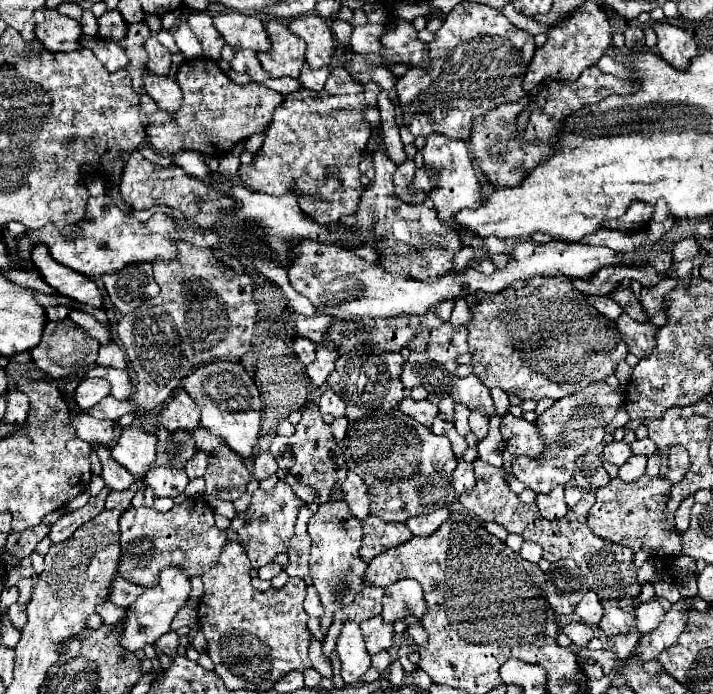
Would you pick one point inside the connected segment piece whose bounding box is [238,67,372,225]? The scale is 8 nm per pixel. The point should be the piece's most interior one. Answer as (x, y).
(313, 146)

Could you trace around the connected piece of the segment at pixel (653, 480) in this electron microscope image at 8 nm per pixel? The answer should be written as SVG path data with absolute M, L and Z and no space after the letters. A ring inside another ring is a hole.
M678 445L670 449L670 465L664 477L642 475L638 480L629 483L618 477L612 479L610 485L596 491L596 503L592 505L588 513L590 531L622 547L630 547L634 553L640 549L658 551L662 557L668 557L668 561L662 563L664 567L668 567L670 559L682 555L682 535L678 535L676 529L666 527L666 503L670 499L672 485L676 485L688 473L688 469L690 469L688 451ZM678 473L680 473L680 479L678 479ZM622 493L628 493L628 495L620 497ZM616 495L618 495L618 501L616 501Z

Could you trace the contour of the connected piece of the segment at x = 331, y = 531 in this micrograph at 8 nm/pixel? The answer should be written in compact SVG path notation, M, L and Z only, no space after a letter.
M330 501L320 505L320 509L312 515L308 521L308 533L312 541L309 575L324 607L320 629L326 635L334 617L334 609L350 605L354 595L358 595L362 589L362 575L368 569L368 563L358 559L358 547L362 545L362 525L350 515L350 511L346 511L346 503Z

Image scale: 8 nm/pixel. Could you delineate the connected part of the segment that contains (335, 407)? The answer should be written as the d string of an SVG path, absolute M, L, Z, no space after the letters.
M326 391L320 399L320 411L322 413L330 413L332 417L346 417L346 411L344 411L344 401L334 393L334 391Z

